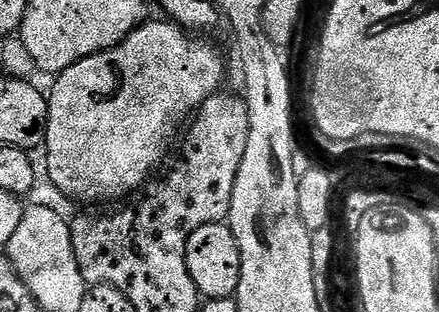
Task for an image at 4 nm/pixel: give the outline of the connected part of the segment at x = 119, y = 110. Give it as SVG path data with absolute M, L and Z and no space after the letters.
M161 19L142 23L114 47L77 59L54 78L57 80L53 88L48 88L49 112L43 144L45 167L50 181L63 194L97 203L100 199L129 195L136 187L144 188L150 178L148 175L164 157L177 126L184 124L210 96L222 90L225 59L209 40L212 38L198 37L178 23Z

